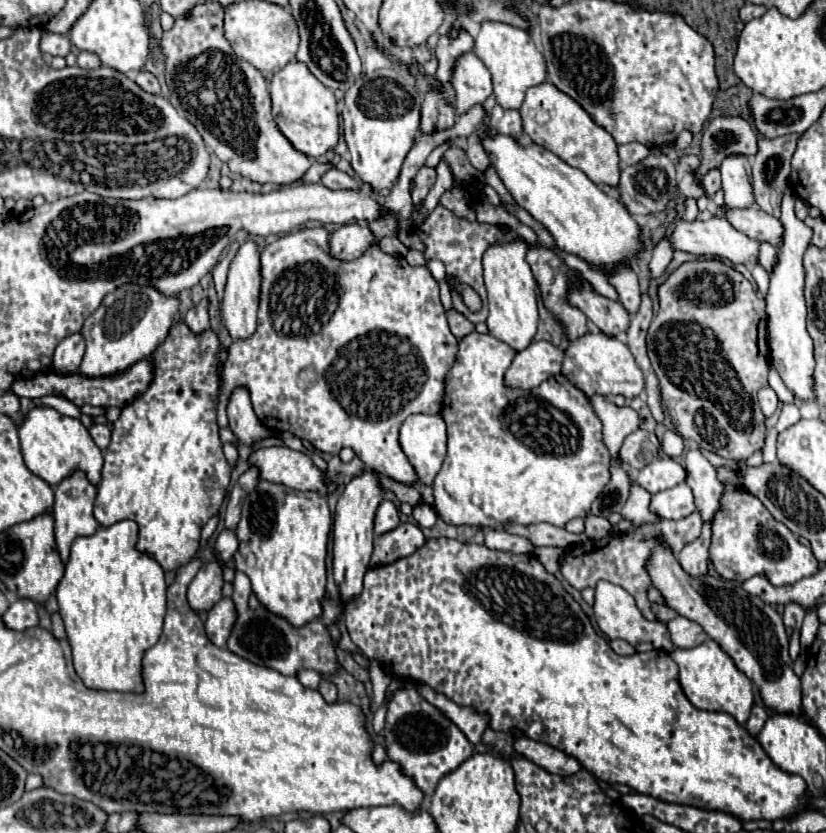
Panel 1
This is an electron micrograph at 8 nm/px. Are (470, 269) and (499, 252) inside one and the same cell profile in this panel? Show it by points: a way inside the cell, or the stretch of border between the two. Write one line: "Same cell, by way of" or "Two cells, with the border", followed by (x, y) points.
Two cells, with the border (485, 321), (489, 315), (489, 307), (481, 260), (489, 244), (507, 241), (511, 238)

